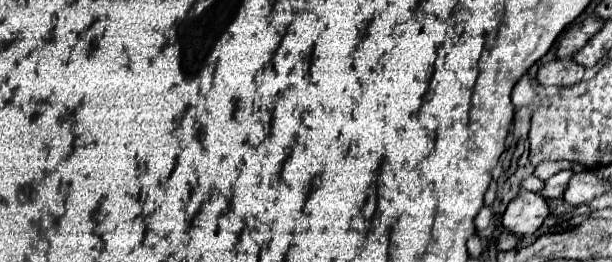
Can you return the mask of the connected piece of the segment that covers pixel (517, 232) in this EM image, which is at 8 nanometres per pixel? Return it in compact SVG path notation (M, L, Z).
M524 192L508 204L502 216L502 226L514 236L530 236L542 226L546 216L546 200L540 194Z

